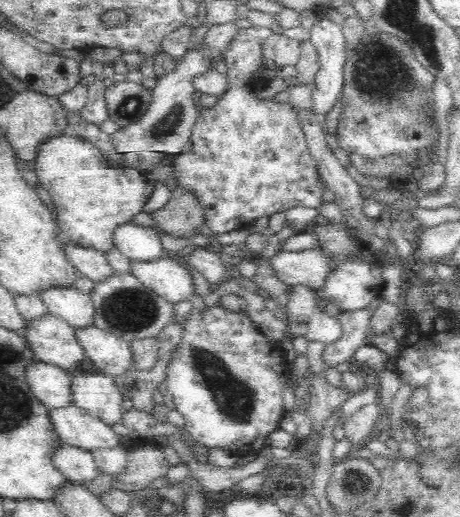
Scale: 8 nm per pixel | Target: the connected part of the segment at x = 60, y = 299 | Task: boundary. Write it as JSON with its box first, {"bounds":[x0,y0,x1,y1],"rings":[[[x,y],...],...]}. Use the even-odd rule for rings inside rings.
{"bounds":[39,288,95,330],"rings":[[[77,288],[54,289],[39,295],[49,313],[68,322],[75,330],[84,330],[95,324],[95,307],[91,294]]]}

